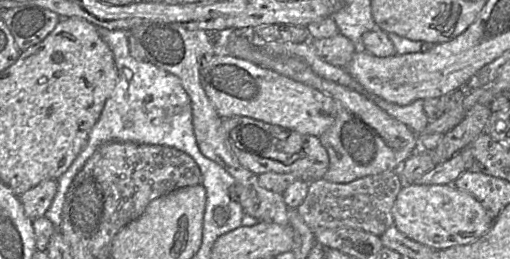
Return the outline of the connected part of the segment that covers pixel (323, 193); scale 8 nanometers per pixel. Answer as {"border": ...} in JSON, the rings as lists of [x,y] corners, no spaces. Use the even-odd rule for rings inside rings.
{"border":[[[398,170],[368,175],[348,183],[321,178],[309,182],[307,195],[296,210],[313,233],[316,229],[351,227],[381,236],[394,225],[392,209],[401,188]]]}

